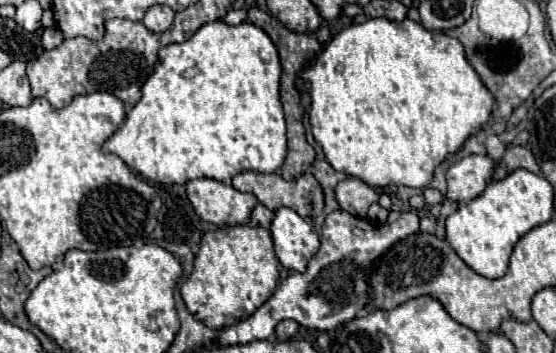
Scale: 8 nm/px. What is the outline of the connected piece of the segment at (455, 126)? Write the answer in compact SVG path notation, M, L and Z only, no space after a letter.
M376 17L368 19L364 23L354 23L346 29L342 29L328 45L326 49L318 55L316 63L304 71L304 79L310 81L312 85L312 107L310 107L310 125L314 139L322 145L326 159L336 171L342 171L346 175L352 175L356 179L362 179L364 183L372 187L388 187L388 185L406 185L406 187L428 187L428 183L434 177L436 167L446 159L446 155L456 153L470 135L476 135L482 131L486 121L490 119L492 105L494 105L494 95L486 89L486 85L480 81L478 73L474 67L468 63L464 47L458 39L448 37L440 31L428 31L420 23L404 19L400 23L390 21L386 17Z

